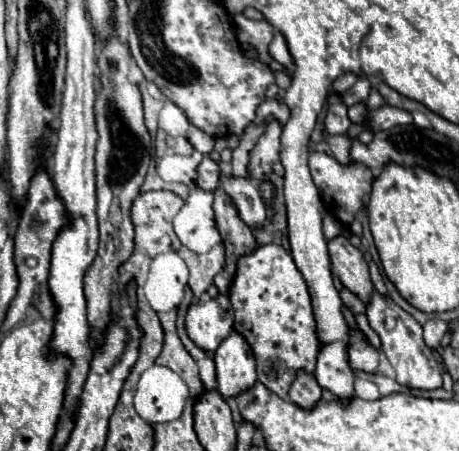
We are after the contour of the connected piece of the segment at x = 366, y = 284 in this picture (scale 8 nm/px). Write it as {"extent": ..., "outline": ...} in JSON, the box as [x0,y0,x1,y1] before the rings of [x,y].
{"extent":[327,234,373,304],"outline":[[[343,234],[329,240],[327,248],[333,274],[343,282],[345,288],[355,292],[367,304],[373,292],[373,282],[369,278],[369,268],[359,248],[355,248]]]}

